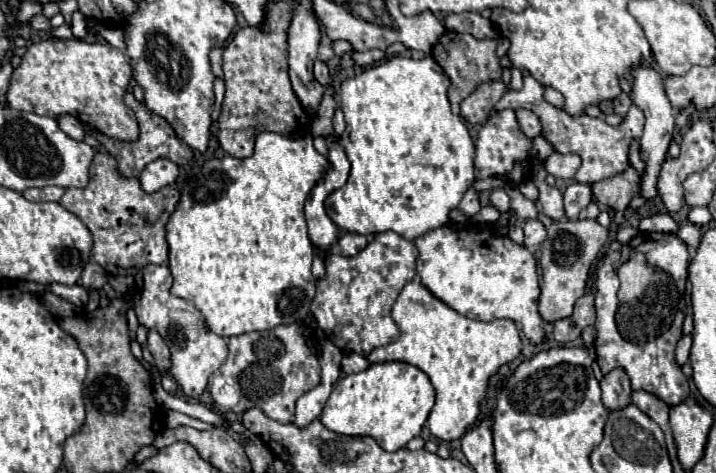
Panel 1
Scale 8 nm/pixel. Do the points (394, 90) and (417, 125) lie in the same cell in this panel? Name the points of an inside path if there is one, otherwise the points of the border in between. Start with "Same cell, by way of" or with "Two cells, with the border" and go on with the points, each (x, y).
Same cell, by way of (403, 107)

